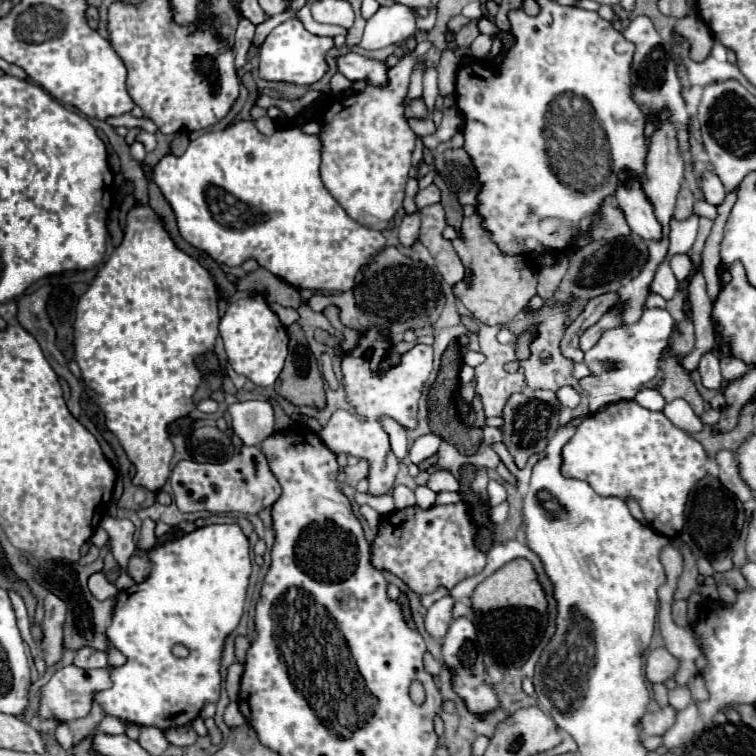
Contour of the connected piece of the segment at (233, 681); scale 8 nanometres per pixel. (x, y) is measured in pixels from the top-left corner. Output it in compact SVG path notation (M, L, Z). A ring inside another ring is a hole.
M233 662L227 668L227 676L225 676L225 690L229 700L237 700L237 692L239 692L239 682L241 682L241 674L243 674L243 664L241 662Z

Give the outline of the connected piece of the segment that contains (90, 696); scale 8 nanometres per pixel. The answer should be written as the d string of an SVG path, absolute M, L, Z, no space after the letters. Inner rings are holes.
M63 666L61 670L57 670L53 674L53 678L49 680L49 684L43 688L43 698L41 698L41 706L39 706L39 714L43 718L59 718L65 722L83 718L91 712L91 706L95 702L95 694L103 692L107 688L111 688L111 670L103 668L103 670L83 670L77 666Z

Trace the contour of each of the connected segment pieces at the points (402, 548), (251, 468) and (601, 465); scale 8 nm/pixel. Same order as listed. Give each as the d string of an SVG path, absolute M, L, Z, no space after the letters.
M467 502L419 508L409 506L383 516L377 526L375 542L371 544L371 564L377 570L387 570L401 578L415 594L431 594L437 588L451 590L461 580L479 574L487 556L475 546L477 524L471 518Z
M243 446L239 454L233 454L227 462L195 462L181 460L169 476L173 488L173 500L181 512L241 512L257 514L263 508L269 508L277 502L281 486L267 466L267 458L255 446Z
M633 400L609 404L601 412L587 416L563 446L561 458L561 474L565 478L585 480L601 496L619 496L623 500L635 498L643 510L647 524L667 538L675 538L681 532L689 490L705 476L705 464L709 460L703 446L691 434L677 428L663 412L645 410Z

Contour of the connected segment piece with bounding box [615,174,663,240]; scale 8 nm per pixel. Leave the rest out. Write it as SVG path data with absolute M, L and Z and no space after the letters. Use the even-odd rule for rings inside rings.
M621 174L621 180L625 180L625 184L617 188L615 198L625 212L629 228L643 240L661 240L663 226L657 220L647 196L643 194L641 182L637 178L629 178L627 174Z

